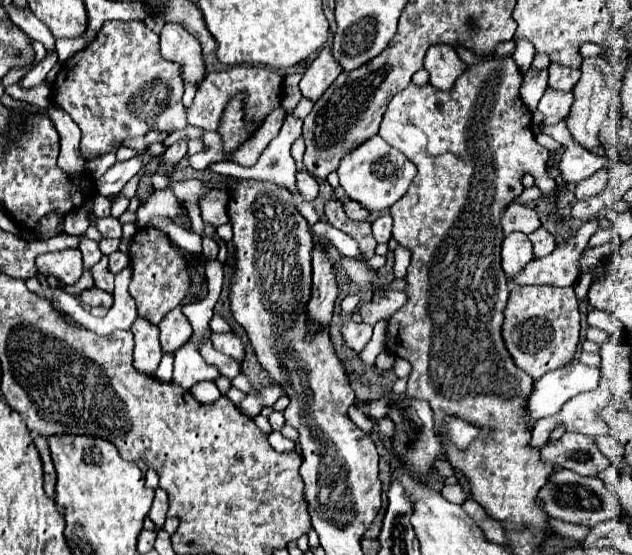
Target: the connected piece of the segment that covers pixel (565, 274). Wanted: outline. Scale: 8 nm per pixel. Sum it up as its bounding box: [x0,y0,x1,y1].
[513,218,599,286]

